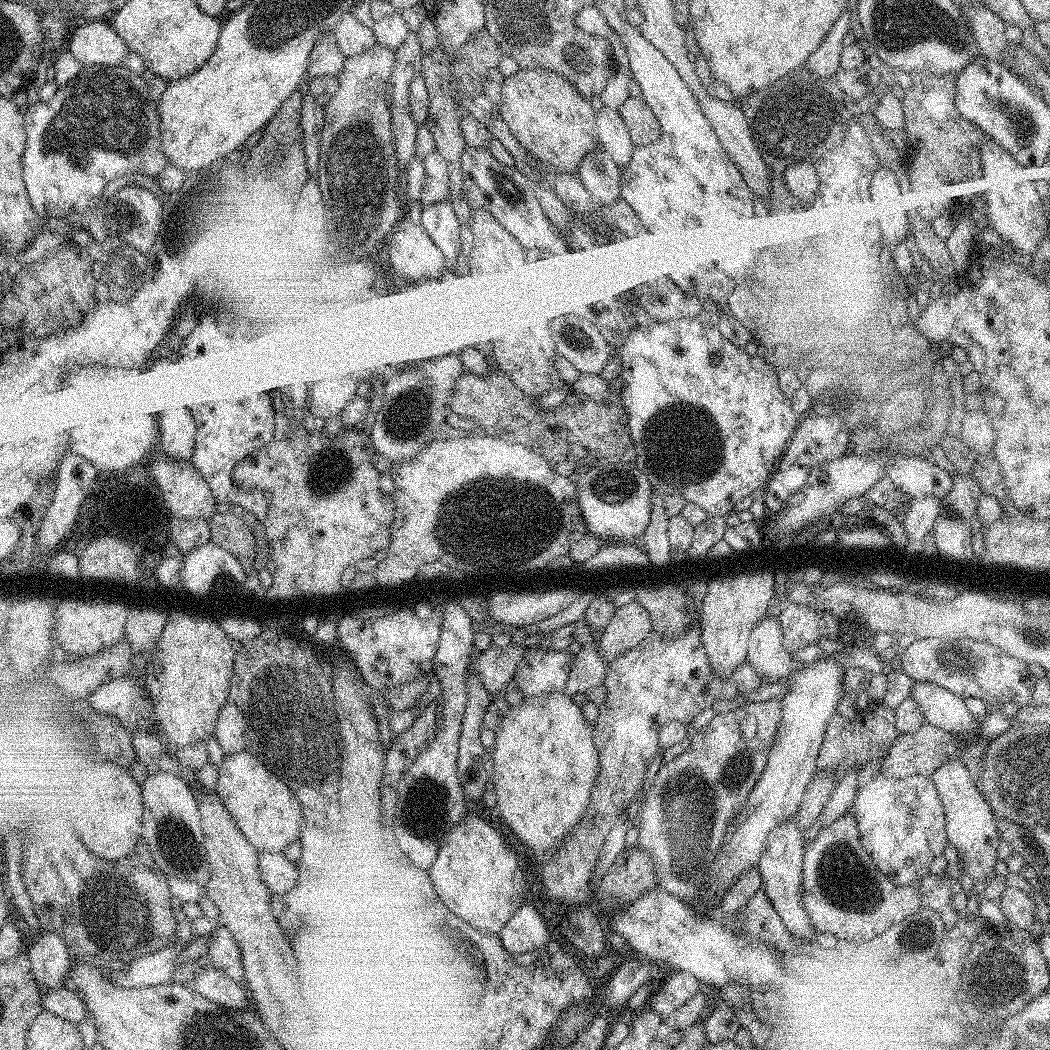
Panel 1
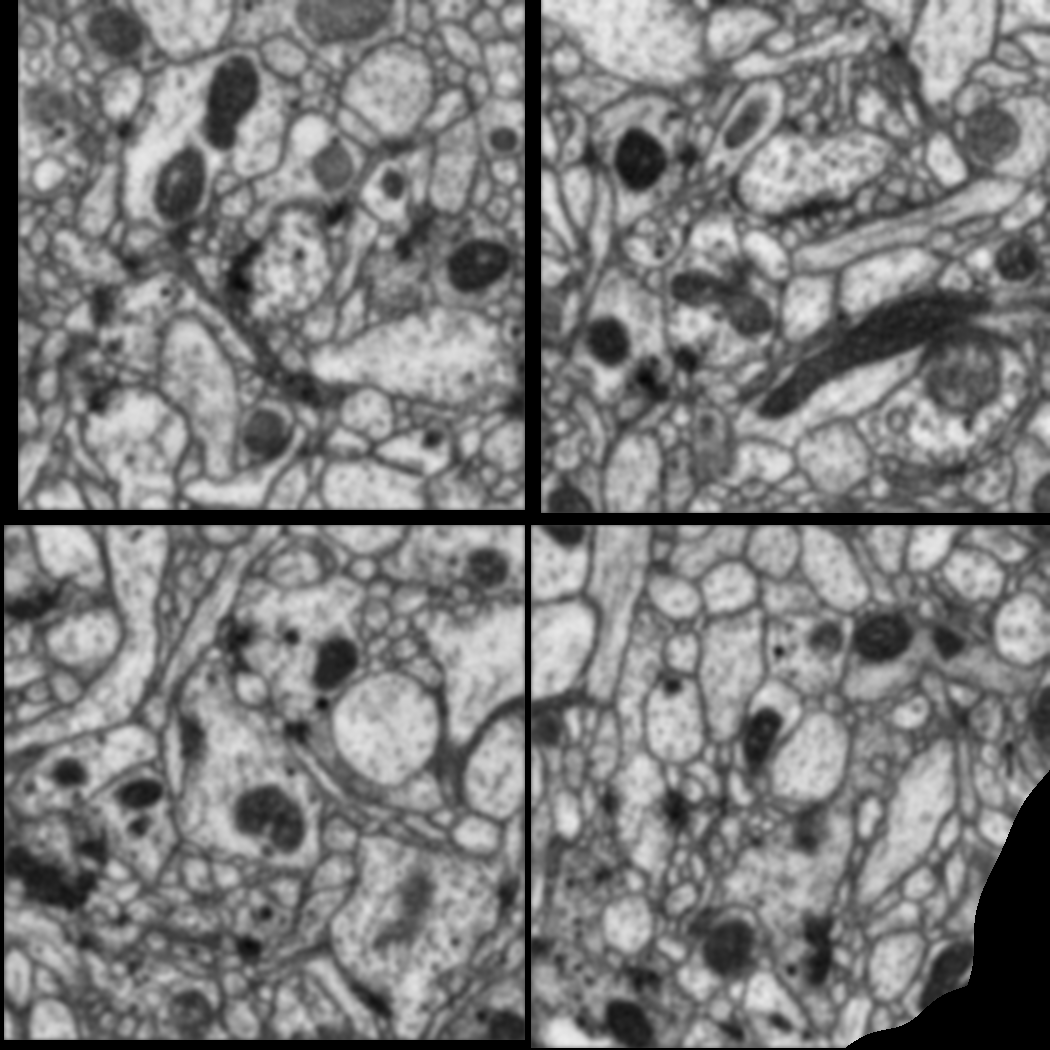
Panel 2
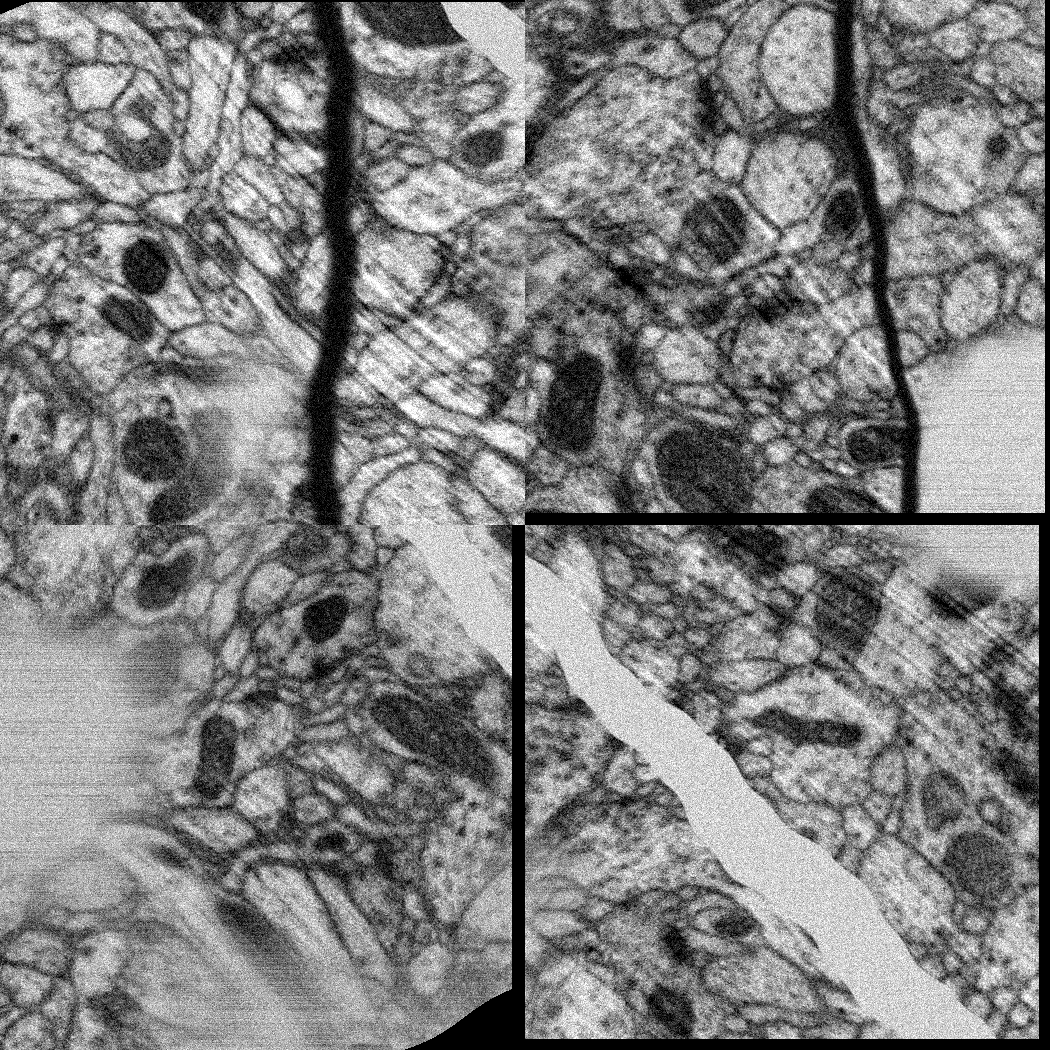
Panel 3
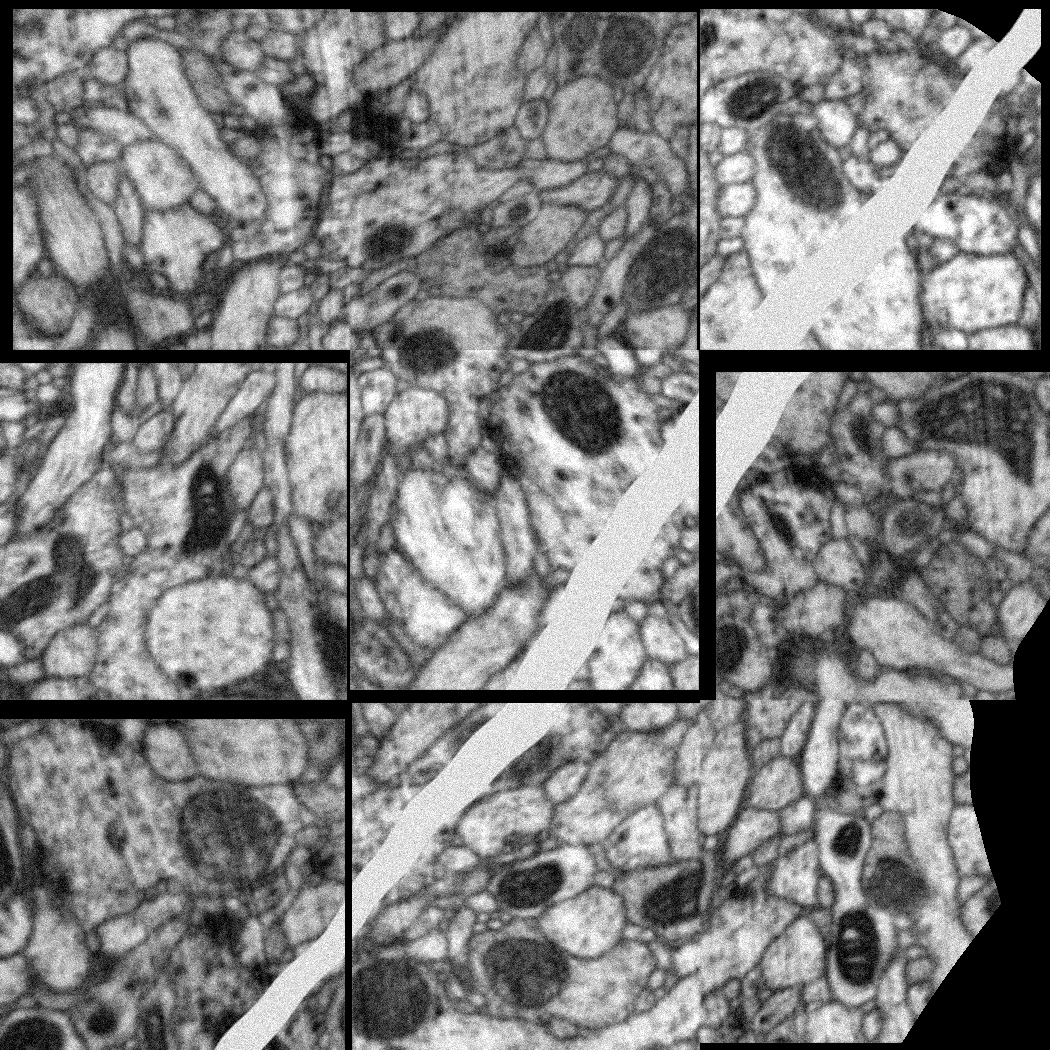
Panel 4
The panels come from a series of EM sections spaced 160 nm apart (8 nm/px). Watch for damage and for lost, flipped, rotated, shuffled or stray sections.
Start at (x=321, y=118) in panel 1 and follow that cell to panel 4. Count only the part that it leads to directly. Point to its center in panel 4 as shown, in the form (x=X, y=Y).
(x=704, y=277)

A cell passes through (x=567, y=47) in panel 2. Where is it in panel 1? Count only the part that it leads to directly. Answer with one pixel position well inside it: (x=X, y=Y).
(x=326, y=59)

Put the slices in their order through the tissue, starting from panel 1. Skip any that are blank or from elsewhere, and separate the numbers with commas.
1, 4, 3, 2

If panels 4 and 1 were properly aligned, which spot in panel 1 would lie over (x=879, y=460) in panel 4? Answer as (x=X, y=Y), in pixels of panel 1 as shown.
(x=182, y=229)

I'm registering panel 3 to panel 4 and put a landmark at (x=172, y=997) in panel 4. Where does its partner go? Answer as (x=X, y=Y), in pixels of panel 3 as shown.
(x=552, y=323)

